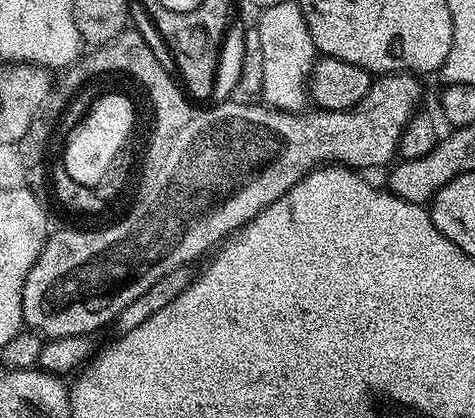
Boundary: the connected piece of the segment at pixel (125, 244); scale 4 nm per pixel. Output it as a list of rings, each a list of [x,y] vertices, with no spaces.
[[[396,73],[372,78],[369,93],[365,93],[365,97],[361,97],[361,101],[357,101],[357,105],[344,111],[311,109],[298,115],[290,111],[272,109],[266,105],[260,106],[258,102],[255,104],[255,101],[245,101],[247,103],[243,104],[242,107],[231,107],[232,105],[208,106],[209,113],[203,115],[203,119],[192,121],[191,127],[187,127],[184,129],[183,135],[179,135],[179,143],[175,143],[175,147],[171,147],[171,155],[167,155],[167,159],[163,159],[163,167],[159,167],[159,175],[155,175],[155,179],[151,179],[151,183],[147,183],[147,191],[143,191],[143,204],[138,207],[134,217],[123,215],[127,223],[120,218],[113,222],[112,227],[107,227],[104,231],[95,231],[92,235],[86,235],[83,231],[69,232],[67,235],[67,268],[64,271],[59,271],[59,239],[55,233],[48,234],[47,242],[44,243],[33,269],[29,269],[29,277],[25,277],[25,285],[23,286],[24,324],[44,340],[73,337],[74,335],[91,335],[98,327],[103,327],[106,323],[114,324],[119,318],[121,309],[125,309],[125,305],[129,305],[129,301],[141,297],[141,293],[145,293],[149,289],[149,285],[153,285],[153,281],[161,281],[161,277],[165,277],[165,273],[169,273],[173,269],[194,264],[194,259],[201,258],[203,254],[206,256],[228,235],[234,235],[250,219],[257,217],[266,207],[273,205],[273,201],[280,199],[307,172],[314,171],[320,165],[342,165],[352,169],[385,166],[391,158],[396,158],[403,130],[406,129],[411,116],[416,114],[418,107],[415,106],[418,105],[419,98],[423,95],[423,87],[419,84],[419,79],[420,76],[415,73]]]

